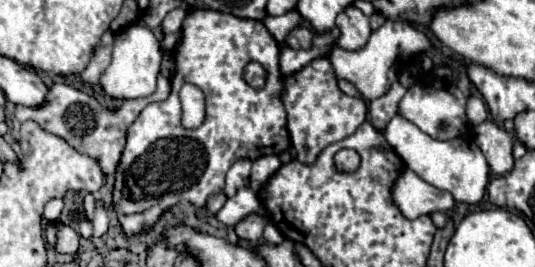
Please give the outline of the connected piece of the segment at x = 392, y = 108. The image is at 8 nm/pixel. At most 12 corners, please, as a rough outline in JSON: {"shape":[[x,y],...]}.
{"shape":[[394,80],[388,92],[368,102],[370,122],[384,130],[396,116],[406,88]]}

